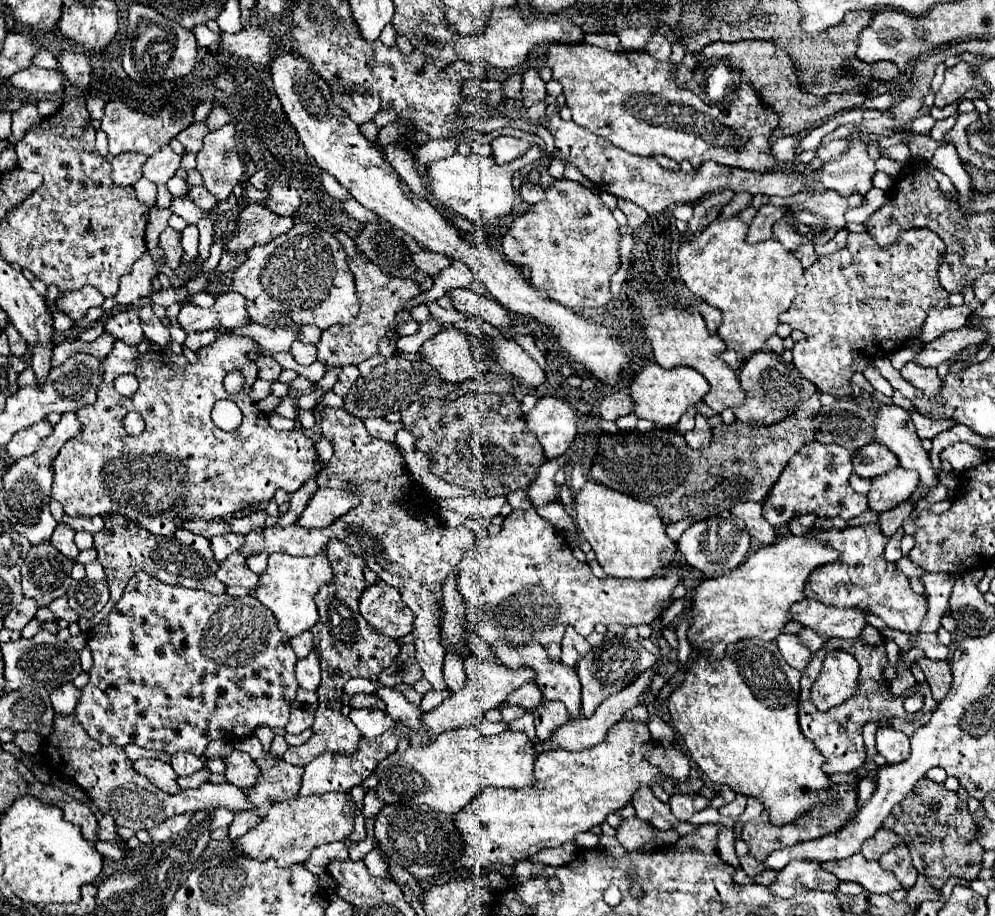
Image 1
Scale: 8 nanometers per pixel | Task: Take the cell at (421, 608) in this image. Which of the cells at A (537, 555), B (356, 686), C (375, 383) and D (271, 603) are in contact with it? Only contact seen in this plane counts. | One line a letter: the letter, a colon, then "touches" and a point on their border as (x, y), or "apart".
A: touches (463, 555)
B: apart
C: touches (351, 414)
D: touches (295, 555)

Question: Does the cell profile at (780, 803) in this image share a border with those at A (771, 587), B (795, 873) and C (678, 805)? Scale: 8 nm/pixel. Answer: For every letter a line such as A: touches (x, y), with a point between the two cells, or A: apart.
A: touches (732, 643)
B: apart
C: apart

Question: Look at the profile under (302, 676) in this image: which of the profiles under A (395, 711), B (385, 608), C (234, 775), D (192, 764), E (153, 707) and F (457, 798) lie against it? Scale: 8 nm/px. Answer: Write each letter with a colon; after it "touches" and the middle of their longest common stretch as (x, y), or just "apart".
A: apart
B: apart
C: apart
D: apart
E: touches (295, 674)
F: apart

